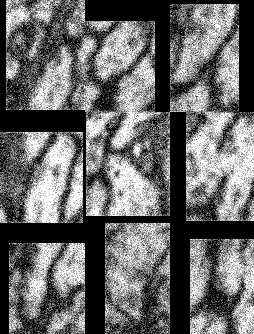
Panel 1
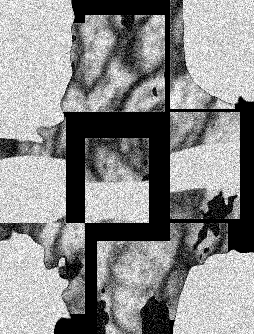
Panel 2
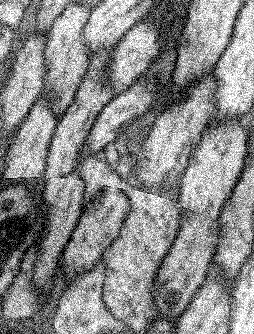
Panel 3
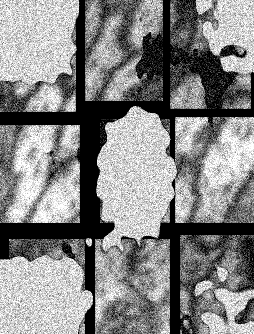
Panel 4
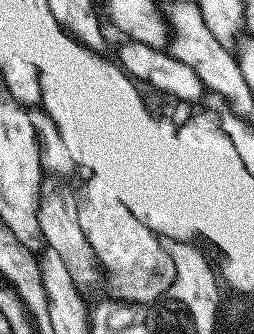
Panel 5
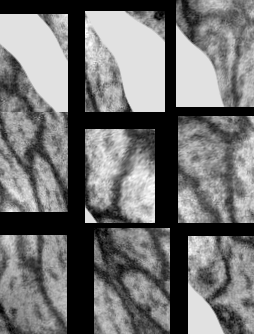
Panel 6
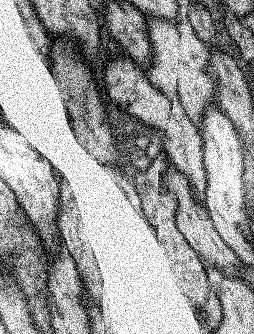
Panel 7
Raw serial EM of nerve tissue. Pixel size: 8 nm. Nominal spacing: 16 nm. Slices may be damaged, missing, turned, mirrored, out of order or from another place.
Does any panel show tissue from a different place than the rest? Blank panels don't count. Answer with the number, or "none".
none

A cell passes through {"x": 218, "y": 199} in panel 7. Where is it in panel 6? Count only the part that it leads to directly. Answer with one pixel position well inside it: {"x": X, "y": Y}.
{"x": 58, "y": 257}

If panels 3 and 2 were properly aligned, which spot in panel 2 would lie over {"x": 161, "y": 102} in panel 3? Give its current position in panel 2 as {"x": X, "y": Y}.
{"x": 175, "y": 62}

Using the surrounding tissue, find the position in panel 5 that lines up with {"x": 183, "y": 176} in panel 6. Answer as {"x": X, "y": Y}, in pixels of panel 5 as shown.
{"x": 5, "y": 277}

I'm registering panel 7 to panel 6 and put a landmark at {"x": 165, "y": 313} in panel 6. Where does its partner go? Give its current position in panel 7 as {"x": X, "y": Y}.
{"x": 150, "y": 106}

